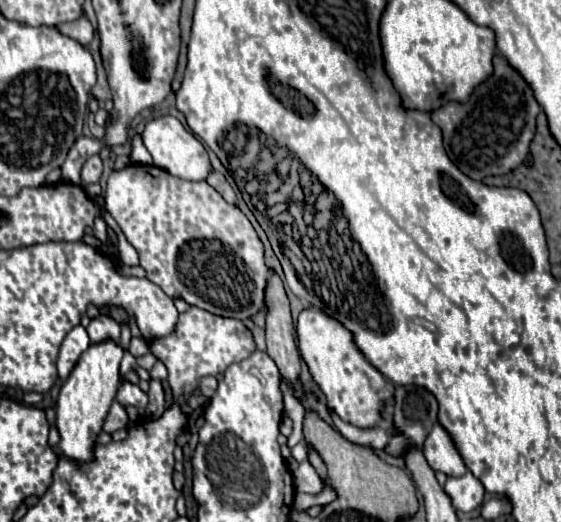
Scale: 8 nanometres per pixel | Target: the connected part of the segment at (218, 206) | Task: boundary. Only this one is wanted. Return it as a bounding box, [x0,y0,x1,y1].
[105,165,269,321]

